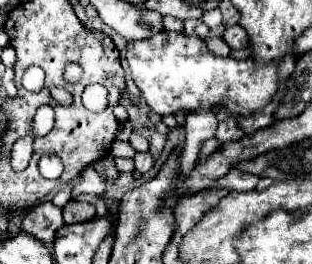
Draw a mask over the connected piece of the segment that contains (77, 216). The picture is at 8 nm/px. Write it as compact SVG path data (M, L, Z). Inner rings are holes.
M69 200L63 206L63 218L65 224L77 224L77 222L89 222L95 218L95 208L89 202L79 202L79 200Z

